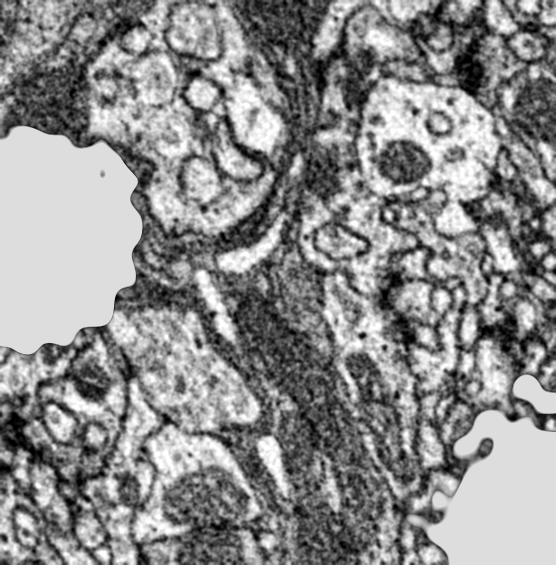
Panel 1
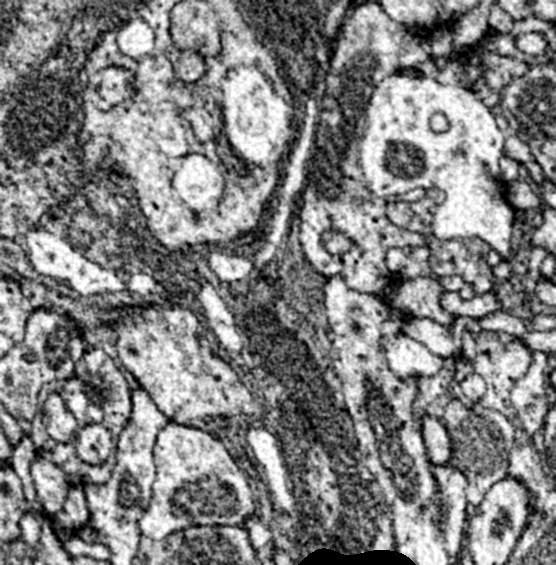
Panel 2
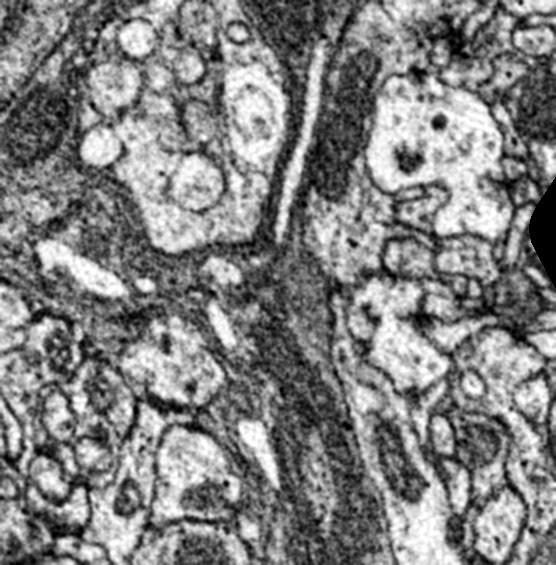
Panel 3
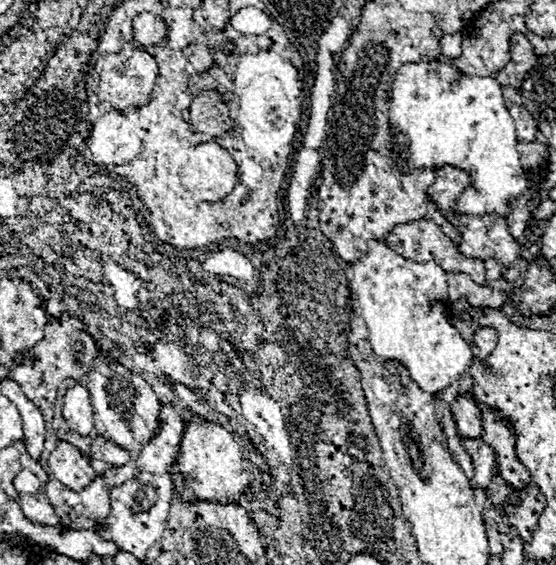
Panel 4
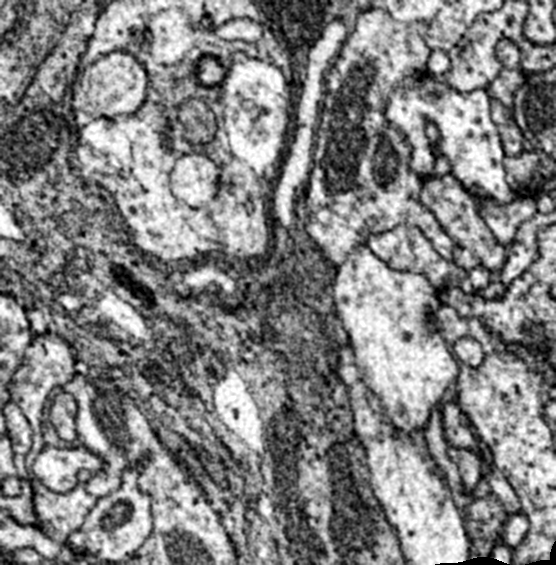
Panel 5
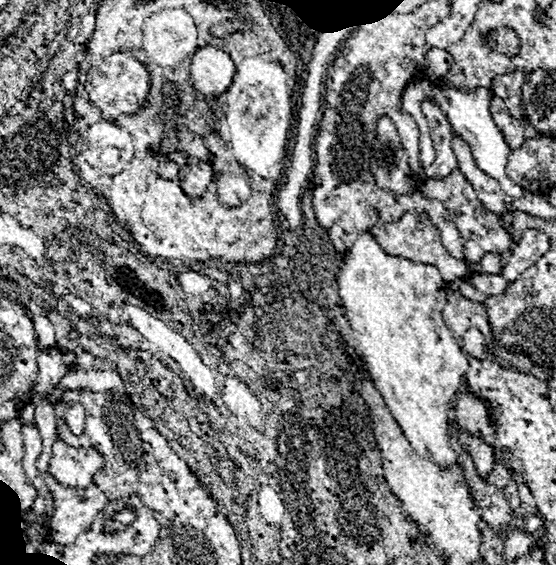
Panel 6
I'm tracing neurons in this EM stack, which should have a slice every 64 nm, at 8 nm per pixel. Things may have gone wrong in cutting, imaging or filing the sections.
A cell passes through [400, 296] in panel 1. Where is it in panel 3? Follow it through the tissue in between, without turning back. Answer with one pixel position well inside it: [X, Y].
[440, 301]

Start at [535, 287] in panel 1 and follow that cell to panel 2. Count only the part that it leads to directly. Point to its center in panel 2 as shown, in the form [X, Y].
[552, 295]

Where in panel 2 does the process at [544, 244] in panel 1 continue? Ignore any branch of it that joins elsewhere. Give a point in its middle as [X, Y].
[538, 254]

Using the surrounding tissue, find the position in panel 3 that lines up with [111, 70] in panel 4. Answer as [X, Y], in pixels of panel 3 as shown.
[99, 78]

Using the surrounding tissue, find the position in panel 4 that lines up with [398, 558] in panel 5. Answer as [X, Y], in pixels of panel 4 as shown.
[418, 545]

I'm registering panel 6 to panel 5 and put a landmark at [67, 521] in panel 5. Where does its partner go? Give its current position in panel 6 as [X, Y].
[77, 523]

